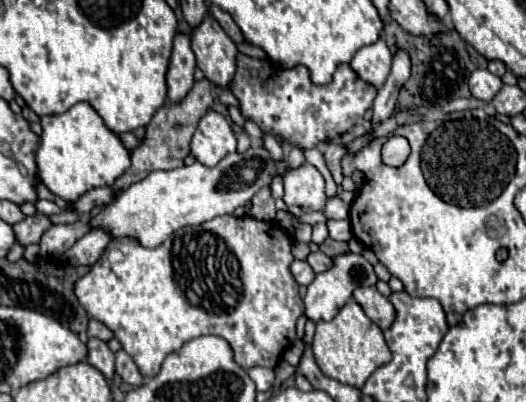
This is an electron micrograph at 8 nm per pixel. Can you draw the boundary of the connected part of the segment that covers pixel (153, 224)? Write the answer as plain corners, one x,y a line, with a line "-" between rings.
251,146
243,154
227,154
215,168
193,162
191,166
173,170
155,170
141,182
131,184
131,188
121,192
99,216
95,216
95,228
105,228
111,236
131,236
143,246
155,248
179,228
203,224
221,214
233,214
235,208
249,204
261,188
269,186
275,176
283,178
289,170
287,158
273,160
265,146

